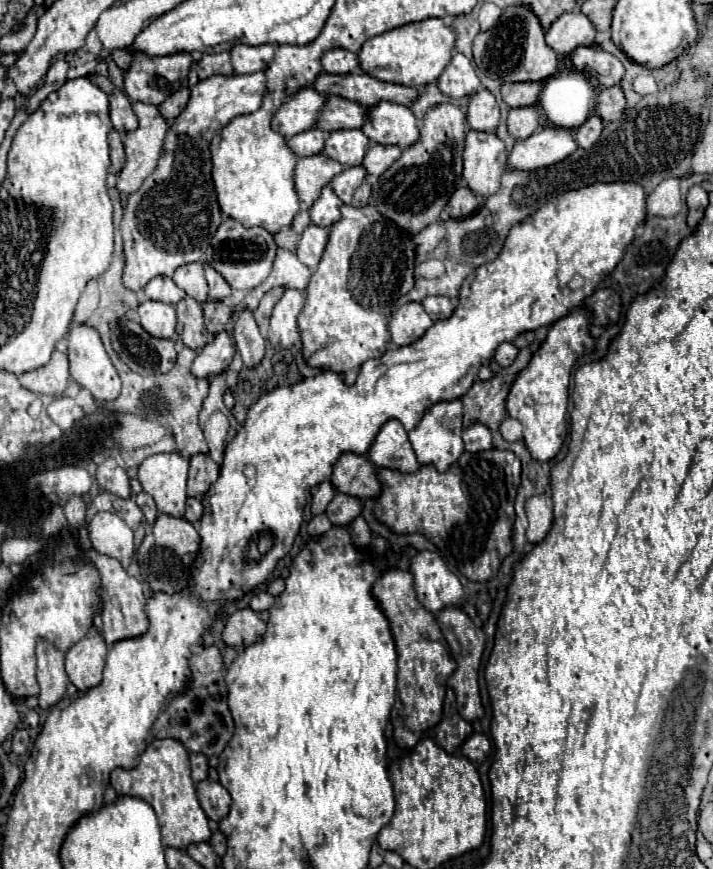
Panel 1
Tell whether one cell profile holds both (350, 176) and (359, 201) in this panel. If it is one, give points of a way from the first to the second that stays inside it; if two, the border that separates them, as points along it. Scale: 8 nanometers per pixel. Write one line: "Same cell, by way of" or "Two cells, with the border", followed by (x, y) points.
Two cells, with the border (351, 204), (352, 196), (354, 195), (354, 192), (357, 190), (357, 187), (359, 187), (359, 185), (361, 185), (361, 183), (364, 180), (368, 179)

